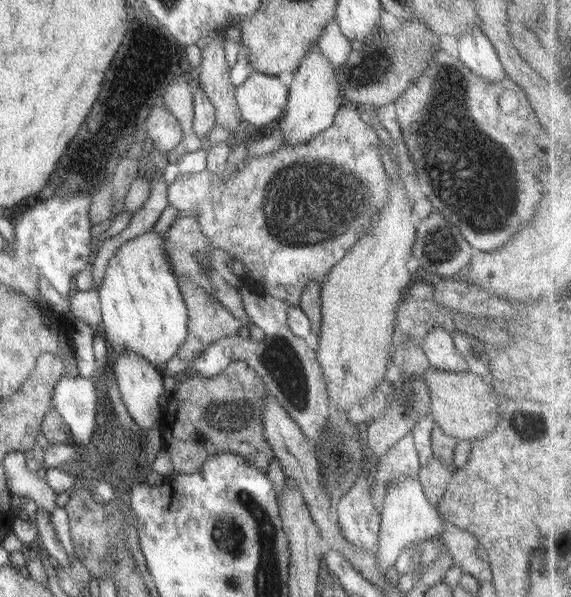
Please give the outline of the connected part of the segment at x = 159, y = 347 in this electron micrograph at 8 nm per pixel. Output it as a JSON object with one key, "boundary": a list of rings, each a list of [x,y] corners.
{"boundary":[[[151,228],[148,232],[128,240],[110,258],[104,280],[99,286],[101,313],[98,320],[104,325],[103,335],[106,335],[105,341],[112,345],[114,357],[118,358],[126,354],[126,351],[132,351],[160,371],[161,367],[165,367],[178,354],[180,346],[187,339],[187,307],[182,288],[165,255],[165,233],[156,234],[153,231],[154,228]]]}

